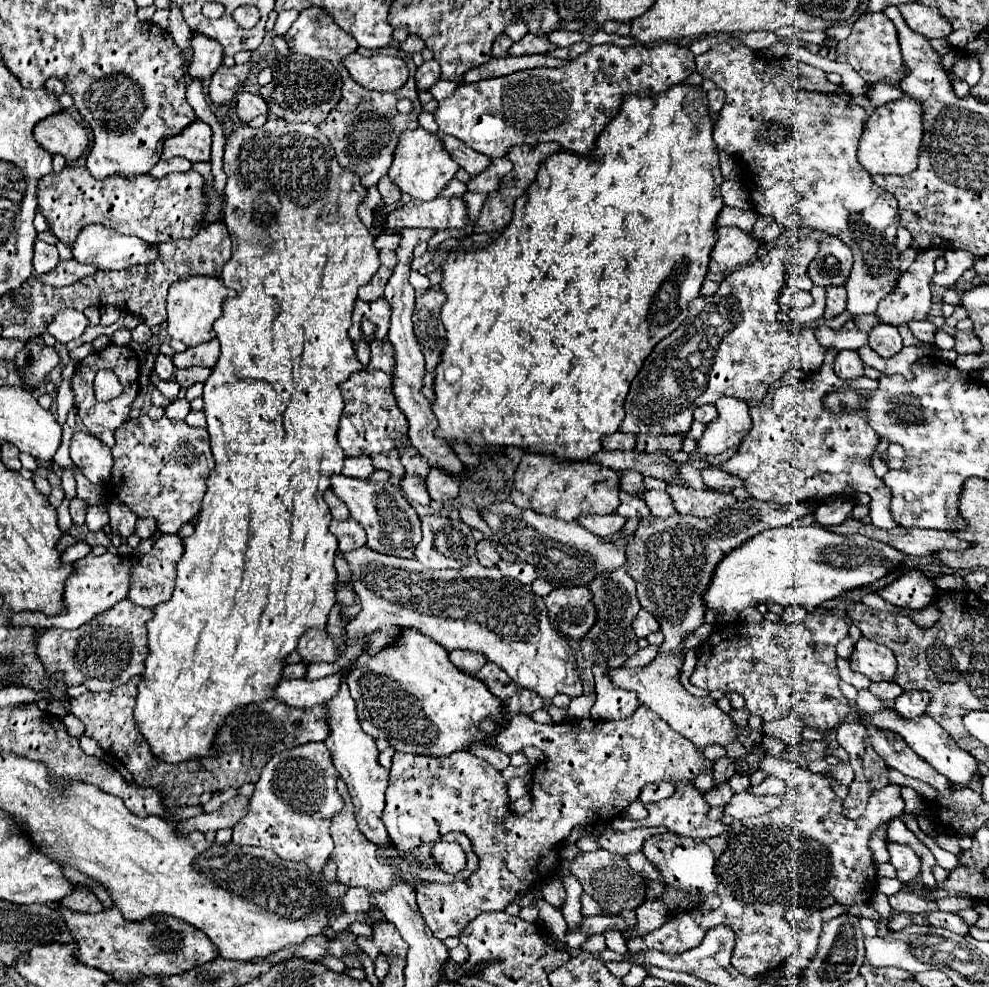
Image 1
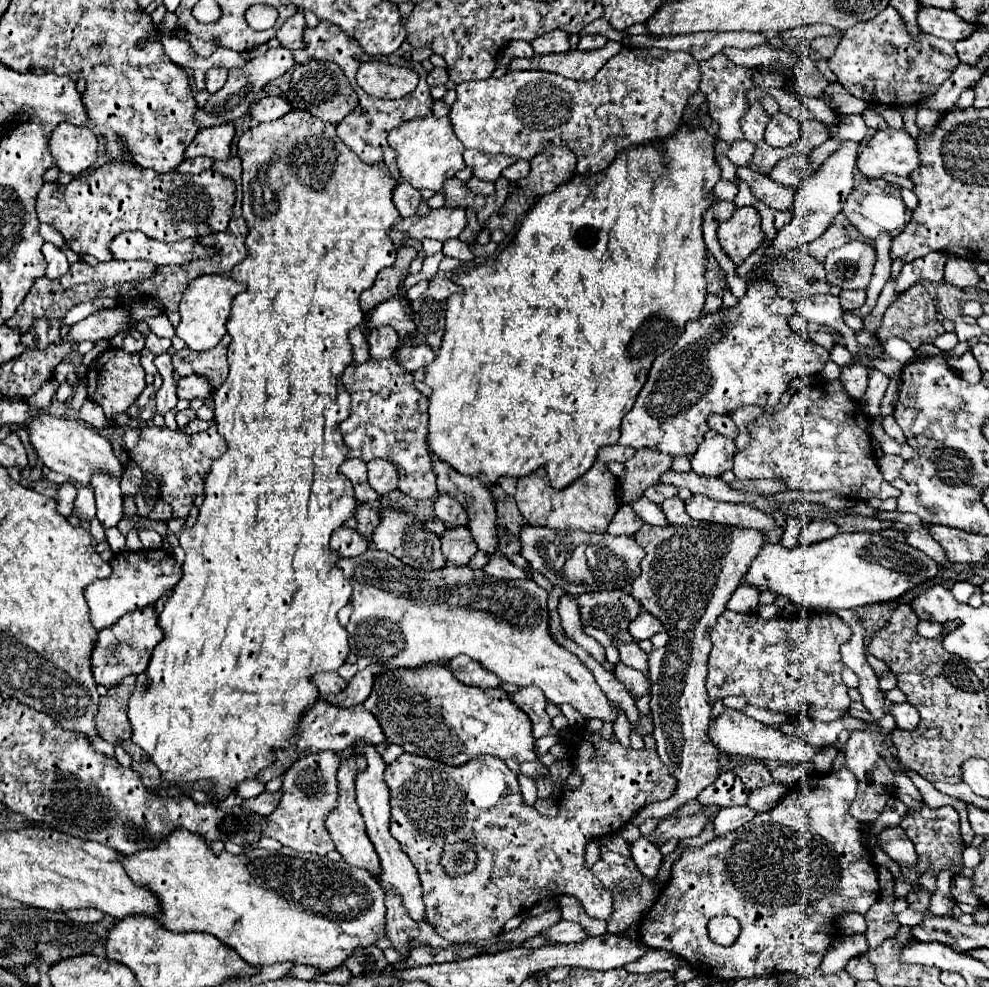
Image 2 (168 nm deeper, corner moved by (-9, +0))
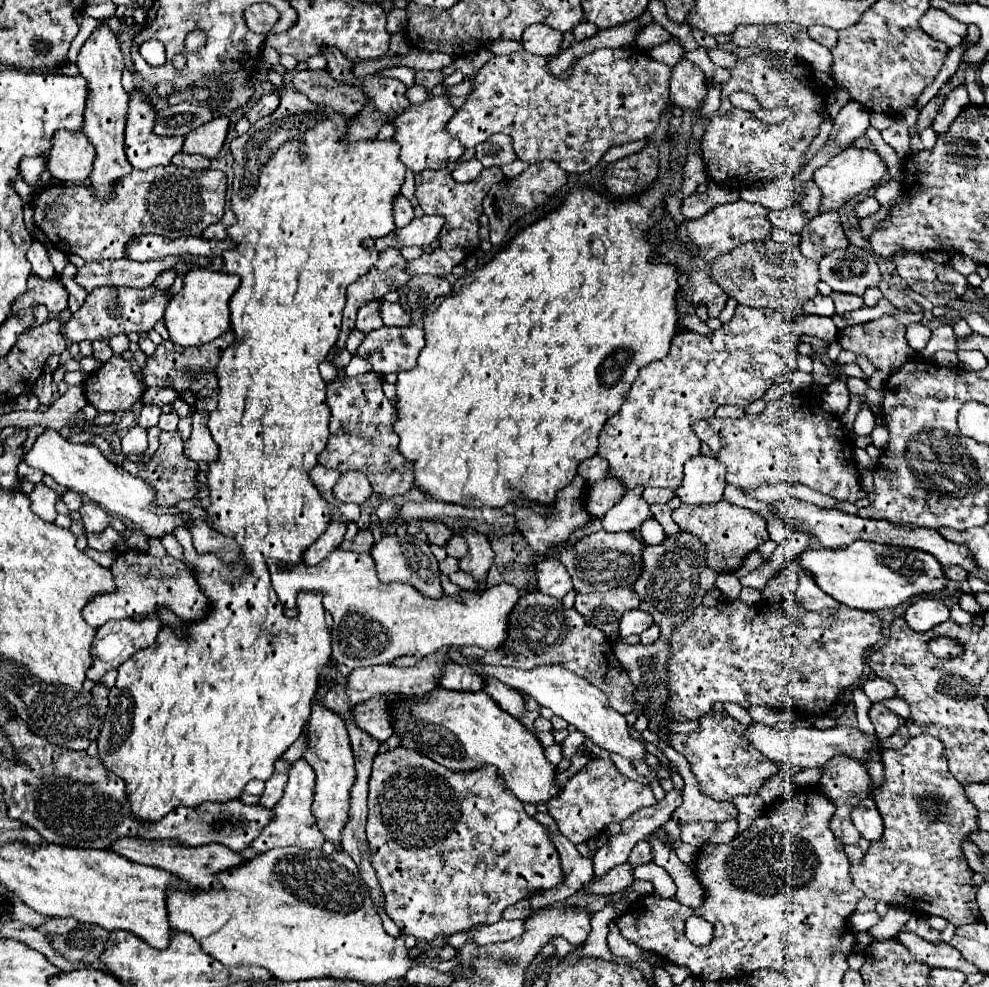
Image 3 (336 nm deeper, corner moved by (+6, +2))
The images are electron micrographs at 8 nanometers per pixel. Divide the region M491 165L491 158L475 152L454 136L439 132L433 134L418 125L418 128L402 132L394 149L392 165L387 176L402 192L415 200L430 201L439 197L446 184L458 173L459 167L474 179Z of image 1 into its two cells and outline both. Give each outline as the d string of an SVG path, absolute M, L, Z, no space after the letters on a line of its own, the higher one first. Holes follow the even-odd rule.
M418 125L418 128L405 130L399 137L394 149L392 165L387 176L406 194L418 201L430 201L439 197L446 184L458 173L459 165L443 147L437 133L429 132Z
M439 132L437 135L441 138L443 147L446 147L446 150L450 153L453 160L471 176L471 179L481 175L481 172L489 169L492 165L491 158L487 158L487 156L475 152L473 148L469 148L469 146L466 146L464 142L457 140L454 136Z

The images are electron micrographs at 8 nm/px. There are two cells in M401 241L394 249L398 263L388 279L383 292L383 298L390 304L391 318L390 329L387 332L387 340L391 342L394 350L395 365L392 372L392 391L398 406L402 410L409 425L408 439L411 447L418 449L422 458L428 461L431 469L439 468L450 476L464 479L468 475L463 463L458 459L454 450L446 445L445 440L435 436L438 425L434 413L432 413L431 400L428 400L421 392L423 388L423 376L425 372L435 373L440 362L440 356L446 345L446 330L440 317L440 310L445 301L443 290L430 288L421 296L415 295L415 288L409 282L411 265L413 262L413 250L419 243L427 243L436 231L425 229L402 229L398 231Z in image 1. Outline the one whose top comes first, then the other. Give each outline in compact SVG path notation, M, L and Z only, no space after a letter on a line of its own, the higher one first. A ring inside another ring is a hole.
M402 229L398 231L401 241L394 249L397 254L398 263L395 266L393 273L388 279L383 292L383 298L390 304L391 318L390 329L387 332L387 340L391 342L394 350L395 365L392 372L392 391L398 406L402 410L409 425L408 439L411 442L411 447L418 449L418 453L422 458L428 461L431 469L439 468L450 476L464 479L468 475L468 470L465 469L463 463L458 459L454 450L446 445L445 440L438 439L435 436L435 430L438 425L434 413L432 413L431 400L428 400L421 392L423 388L423 376L425 376L425 358L417 342L417 338L413 332L412 313L415 305L415 288L409 282L411 265L413 262L413 250L419 243L427 243L436 231L425 229Z
M430 288L415 299L411 316L413 332L425 358L425 371L435 373L446 345L446 330L440 317L445 301L443 290Z

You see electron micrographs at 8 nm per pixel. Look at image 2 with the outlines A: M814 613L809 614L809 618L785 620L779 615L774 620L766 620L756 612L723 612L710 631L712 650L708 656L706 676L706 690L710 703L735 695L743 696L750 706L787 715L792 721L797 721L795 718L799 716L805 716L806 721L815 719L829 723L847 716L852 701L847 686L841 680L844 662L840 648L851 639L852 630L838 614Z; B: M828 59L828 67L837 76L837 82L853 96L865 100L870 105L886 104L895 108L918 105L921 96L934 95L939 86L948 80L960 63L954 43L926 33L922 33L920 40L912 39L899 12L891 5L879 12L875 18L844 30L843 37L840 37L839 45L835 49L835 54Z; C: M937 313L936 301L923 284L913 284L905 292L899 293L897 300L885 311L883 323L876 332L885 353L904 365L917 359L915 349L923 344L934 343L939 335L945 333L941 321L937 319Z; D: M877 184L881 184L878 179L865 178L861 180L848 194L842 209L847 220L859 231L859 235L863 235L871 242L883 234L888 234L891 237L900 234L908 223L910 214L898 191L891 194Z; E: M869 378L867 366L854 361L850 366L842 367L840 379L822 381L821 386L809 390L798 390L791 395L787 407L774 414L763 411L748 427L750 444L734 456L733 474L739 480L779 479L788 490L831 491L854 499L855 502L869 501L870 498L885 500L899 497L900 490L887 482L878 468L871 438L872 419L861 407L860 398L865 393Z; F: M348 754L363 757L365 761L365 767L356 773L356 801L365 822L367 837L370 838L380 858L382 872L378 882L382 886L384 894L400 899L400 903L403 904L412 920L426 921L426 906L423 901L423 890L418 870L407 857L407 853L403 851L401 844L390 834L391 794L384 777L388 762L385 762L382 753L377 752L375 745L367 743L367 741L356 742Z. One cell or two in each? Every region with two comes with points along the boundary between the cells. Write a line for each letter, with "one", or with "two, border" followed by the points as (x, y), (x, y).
A: one
B: one
C: two, border (880, 341), (892, 336), (898, 336), (914, 349)
D: one
E: two, border (840, 379), (844, 391), (850, 397), (859, 401)
F: one

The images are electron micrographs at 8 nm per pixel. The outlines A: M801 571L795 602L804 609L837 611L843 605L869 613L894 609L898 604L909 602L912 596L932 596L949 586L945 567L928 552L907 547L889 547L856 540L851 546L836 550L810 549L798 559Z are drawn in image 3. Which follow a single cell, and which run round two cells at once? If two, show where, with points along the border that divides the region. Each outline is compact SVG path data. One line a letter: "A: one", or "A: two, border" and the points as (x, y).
A: two, border (802, 570), (808, 572), (813, 577), (815, 583), (840, 605)

